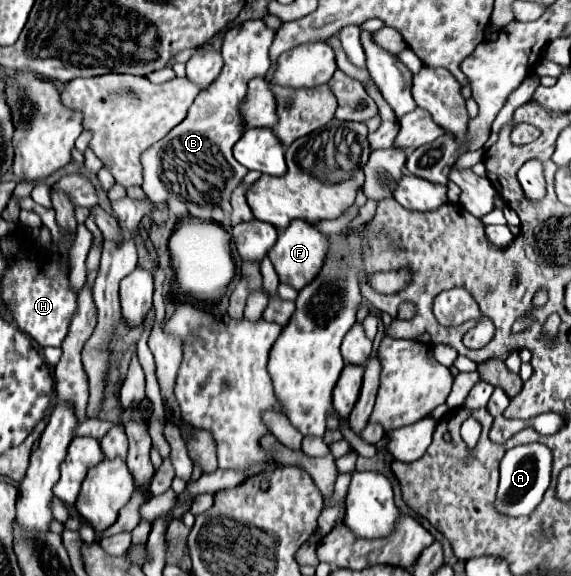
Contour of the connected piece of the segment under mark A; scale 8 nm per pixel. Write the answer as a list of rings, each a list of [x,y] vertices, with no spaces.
[[[540,443],[520,445],[510,449],[500,465],[500,485],[496,491],[496,511],[500,515],[530,515],[544,497],[544,491],[550,485],[550,471],[552,471],[552,453],[548,447]]]

